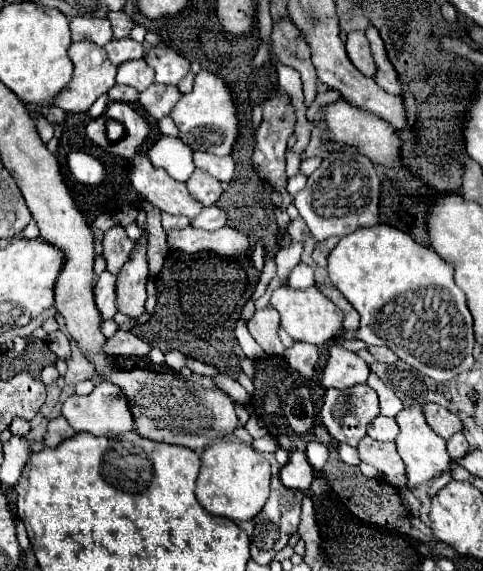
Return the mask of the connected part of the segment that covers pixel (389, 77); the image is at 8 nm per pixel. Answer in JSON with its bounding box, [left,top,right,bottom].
[366,26,402,94]

